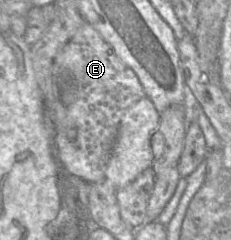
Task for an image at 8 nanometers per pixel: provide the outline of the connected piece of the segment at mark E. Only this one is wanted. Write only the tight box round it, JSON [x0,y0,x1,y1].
[43,22,146,183]

